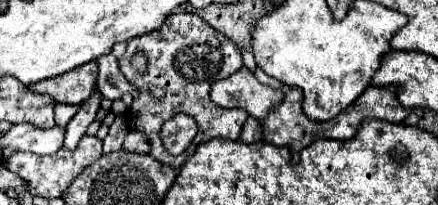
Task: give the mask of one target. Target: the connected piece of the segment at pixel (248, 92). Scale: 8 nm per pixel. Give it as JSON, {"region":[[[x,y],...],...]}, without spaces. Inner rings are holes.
{"region":[[[246,67],[228,79],[216,81],[210,95],[212,101],[216,101],[220,107],[240,107],[256,119],[264,119],[268,111],[284,97],[280,89],[258,83],[258,79]]]}

